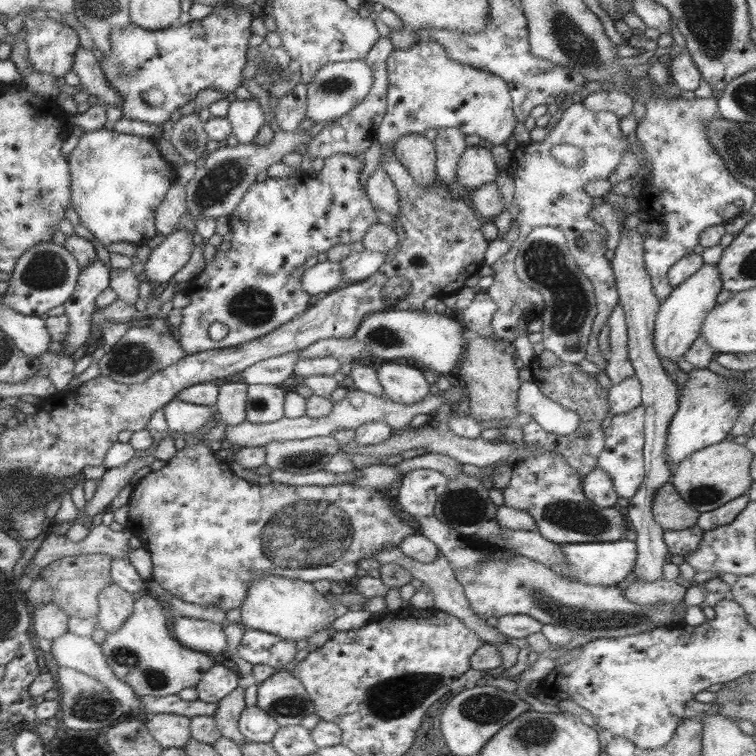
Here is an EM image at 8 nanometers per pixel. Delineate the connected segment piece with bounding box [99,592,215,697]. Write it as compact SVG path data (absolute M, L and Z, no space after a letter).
M151 593L133 600L131 614L115 632L107 632L101 647L103 658L111 671L137 696L177 695L184 688L195 687L215 664L210 654L190 649L172 636L165 609Z

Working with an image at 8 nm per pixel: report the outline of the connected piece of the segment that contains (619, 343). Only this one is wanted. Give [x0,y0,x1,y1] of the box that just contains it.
[605,302,634,385]

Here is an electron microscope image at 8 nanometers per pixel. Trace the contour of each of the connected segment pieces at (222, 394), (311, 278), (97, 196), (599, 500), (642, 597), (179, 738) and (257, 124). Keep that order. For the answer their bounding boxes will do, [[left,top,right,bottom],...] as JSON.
[[213,379,248,426],[301,262,342,298],[66,128,175,245],[581,465,618,508],[621,580,686,604],[145,714,190,749],[225,99,263,144]]

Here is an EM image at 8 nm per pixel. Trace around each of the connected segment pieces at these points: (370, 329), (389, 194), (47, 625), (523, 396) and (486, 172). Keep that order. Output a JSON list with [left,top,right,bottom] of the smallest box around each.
[[354,310,467,374],[366,168,398,215],[31,602,68,640],[517,381,579,435],[456,145,498,190]]

